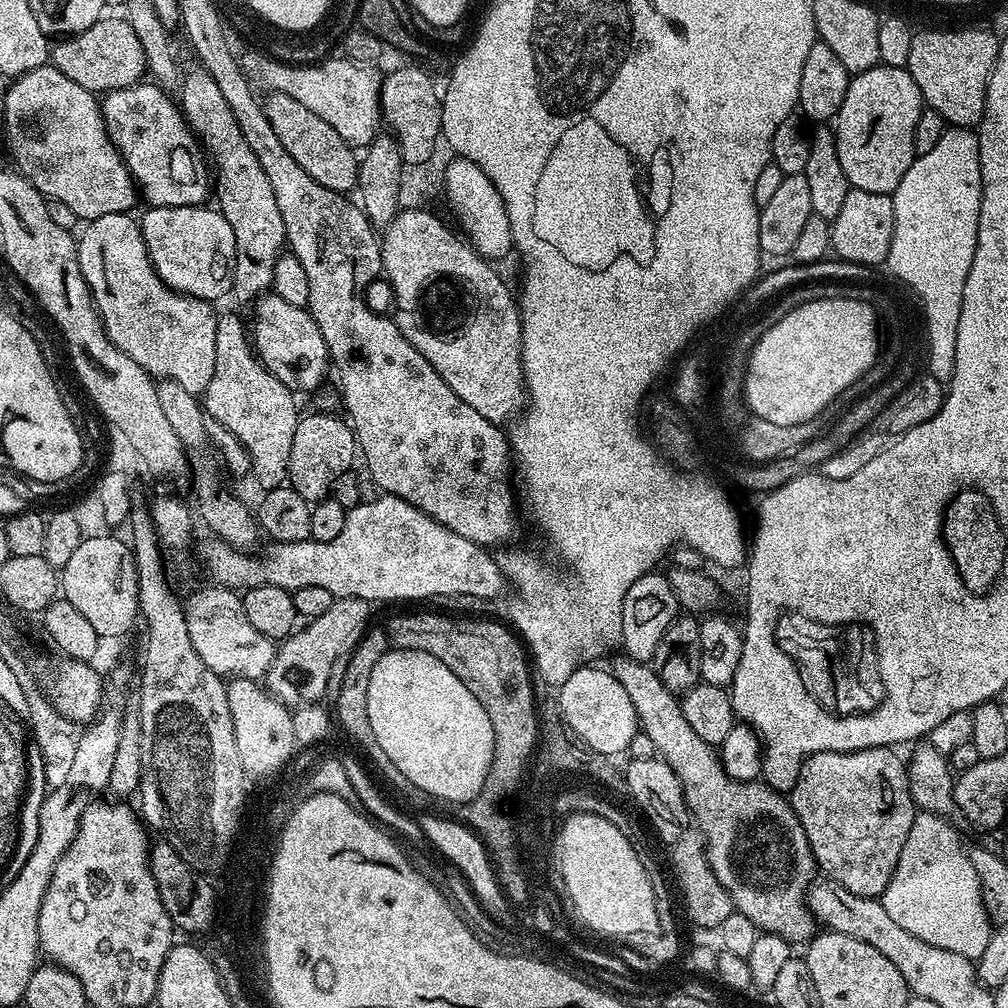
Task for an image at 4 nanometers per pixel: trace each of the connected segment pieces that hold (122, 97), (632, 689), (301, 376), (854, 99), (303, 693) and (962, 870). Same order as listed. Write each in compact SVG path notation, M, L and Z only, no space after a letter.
M141 82L138 84L132 84L129 88L115 88L112 92L107 93L103 97L100 113L104 115L104 125L108 128L108 135L111 136L112 141L116 143L117 150L120 151L120 155L123 156L128 172L132 175L132 179L135 180L139 195L142 197L143 203L148 208L169 208L170 206L194 206L195 204L203 205L204 200L209 199L210 196L210 164L206 159L206 153L196 135L195 132L189 127L187 120L184 118L183 112L180 111L179 103L175 99L172 100L167 96L165 89L156 82Z
M620 654L610 671L634 702L639 731L650 736L655 755L667 762L680 783L691 819L704 837L714 878L728 892L733 909L761 932L773 932L796 946L811 941L818 924L808 909L806 893L818 869L791 803L775 787L730 780L713 745L702 742L682 718L677 693L662 686L655 667Z
M274 294L259 297L259 304L256 321L250 324L250 336L260 363L293 393L314 391L330 372L330 361L322 330L318 330L312 313L307 308L290 306L290 302Z
M880 64L865 72L855 73L849 79L846 98L842 98L842 106L834 117L834 131L838 146L838 162L842 162L842 174L846 174L849 185L858 190L870 190L870 194L887 196L896 191L898 182L910 170L912 161L916 159L914 146L914 126L918 126L918 118L925 107L914 78L907 68L891 68Z
M336 598L326 614L318 614L316 620L305 623L304 629L293 631L276 649L276 657L266 677L268 695L289 710L323 701L324 691L336 668L336 659L347 650L348 644L356 644L363 638L372 608L373 605L362 598Z
M917 811L906 838L906 846L902 846L898 866L894 866L894 874L879 901L892 921L902 926L902 930L914 934L914 938L922 938L922 942L930 942L930 946L938 946L942 950L954 950L954 954L962 954L968 960L976 962L990 942L994 925L984 909L984 890L980 887L972 857L966 848L964 852L964 844L950 821L952 820L943 815Z

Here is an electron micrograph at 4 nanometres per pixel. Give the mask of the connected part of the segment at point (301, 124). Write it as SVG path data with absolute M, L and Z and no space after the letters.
M280 92L269 93L267 98L268 100L265 99L263 103L264 113L274 127L274 134L277 134L278 140L282 142L282 146L286 147L290 156L316 182L326 186L327 189L341 194L353 191L360 161L355 149L349 146L330 124L316 116L302 103L296 102L294 98Z

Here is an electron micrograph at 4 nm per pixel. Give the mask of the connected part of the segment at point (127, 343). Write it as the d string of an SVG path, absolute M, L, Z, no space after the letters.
M119 212L118 214L102 214L102 218L87 221L83 225L84 233L79 233L76 249L78 250L78 262L82 274L88 283L88 289L92 291L92 301L96 304L96 310L100 314L100 320L104 324L104 333L110 338L110 342L114 342L114 346L118 346L118 350L122 350L126 354L130 354L130 358L134 358L134 362L138 362L138 366L142 366L145 372L153 378L163 378L165 380L173 380L182 386L183 389L197 394L203 394L206 386L210 386L210 378L214 374L214 330L216 329L217 309L209 301L199 300L193 296L184 296L180 292L175 292L173 288L168 288L162 282L162 278L158 278L158 274L152 269L152 263L148 257L146 250L146 242L140 233L139 223L127 212Z

